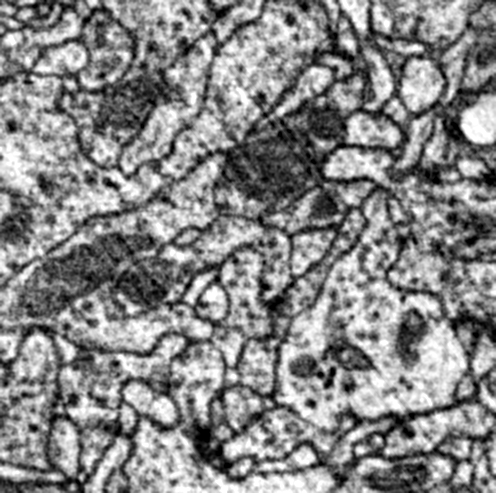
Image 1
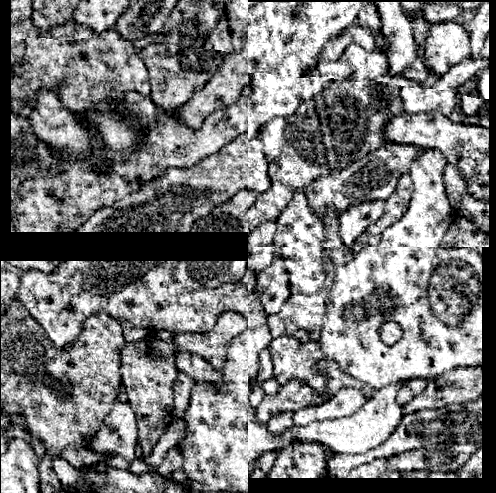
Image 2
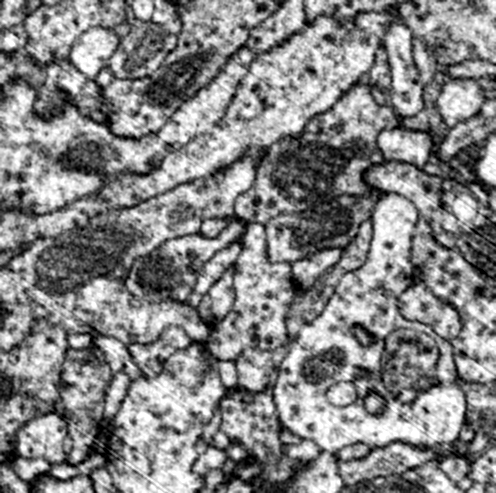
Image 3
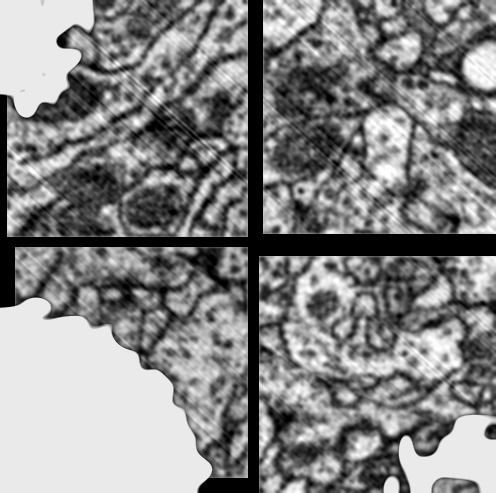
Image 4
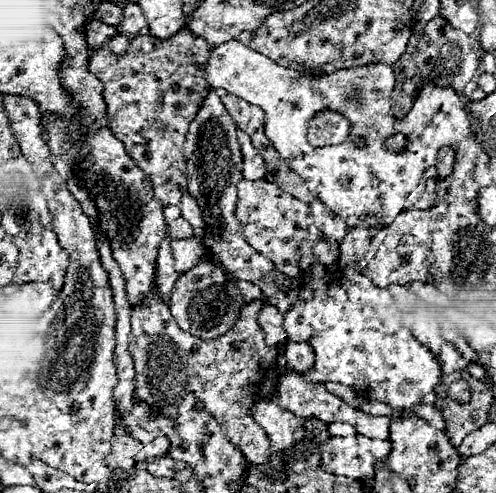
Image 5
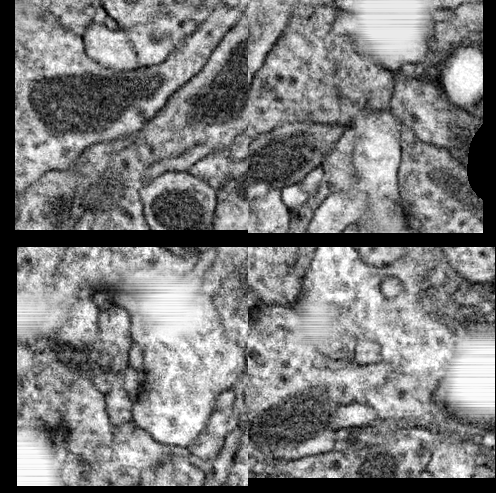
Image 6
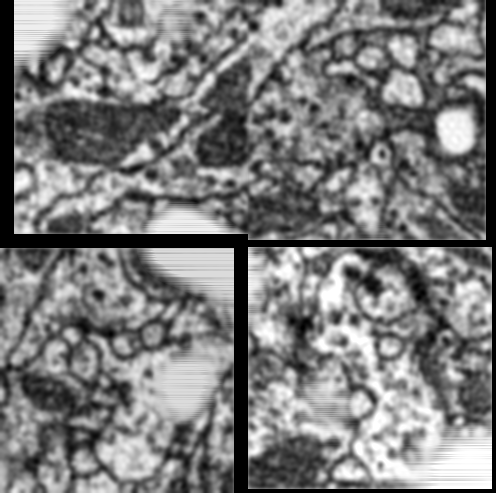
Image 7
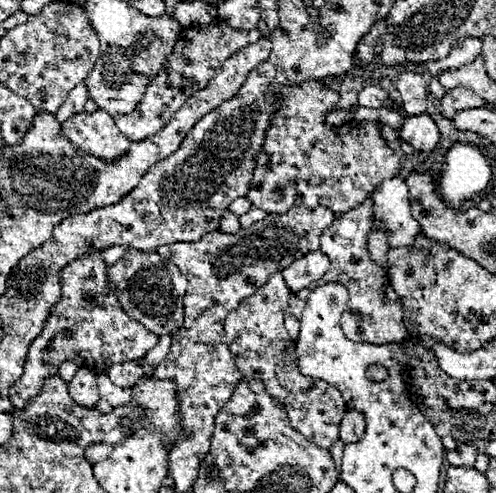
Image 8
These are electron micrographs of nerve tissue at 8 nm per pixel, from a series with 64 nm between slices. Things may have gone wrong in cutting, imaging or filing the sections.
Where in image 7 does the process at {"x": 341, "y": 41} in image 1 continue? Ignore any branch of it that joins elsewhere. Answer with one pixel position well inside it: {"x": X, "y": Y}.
{"x": 346, "y": 47}

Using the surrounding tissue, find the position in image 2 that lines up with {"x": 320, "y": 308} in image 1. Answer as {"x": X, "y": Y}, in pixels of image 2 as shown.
{"x": 363, "y": 258}

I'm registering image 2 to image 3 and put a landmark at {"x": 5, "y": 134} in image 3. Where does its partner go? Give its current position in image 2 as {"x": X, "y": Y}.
{"x": 51, "y": 112}

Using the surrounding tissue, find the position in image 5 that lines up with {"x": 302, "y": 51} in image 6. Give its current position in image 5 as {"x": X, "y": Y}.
{"x": 125, "y": 99}

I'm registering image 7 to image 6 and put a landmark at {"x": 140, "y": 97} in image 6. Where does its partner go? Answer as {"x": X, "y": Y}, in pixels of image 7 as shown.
{"x": 156, "y": 129}

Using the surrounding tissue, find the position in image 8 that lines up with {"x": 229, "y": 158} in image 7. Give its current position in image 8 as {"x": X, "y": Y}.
{"x": 189, "y": 200}

